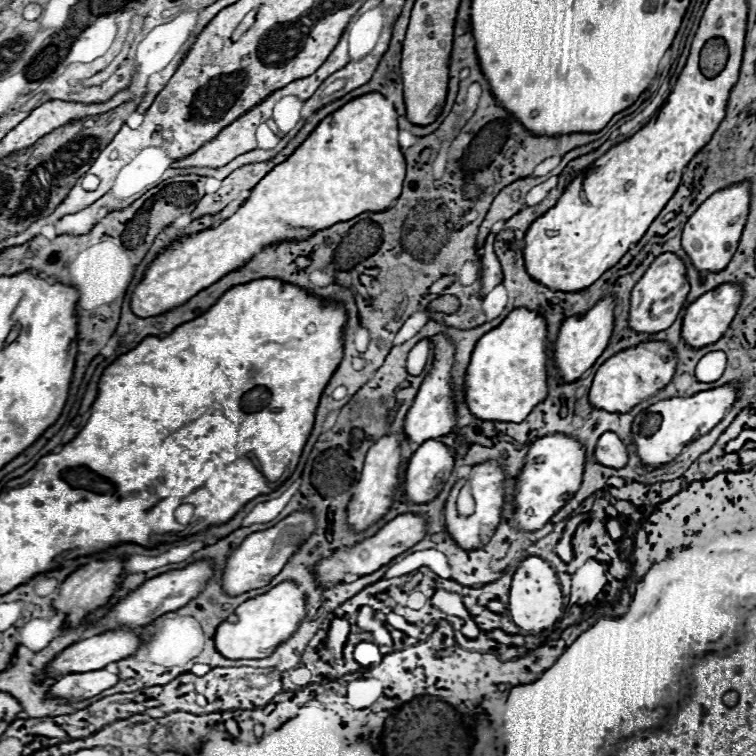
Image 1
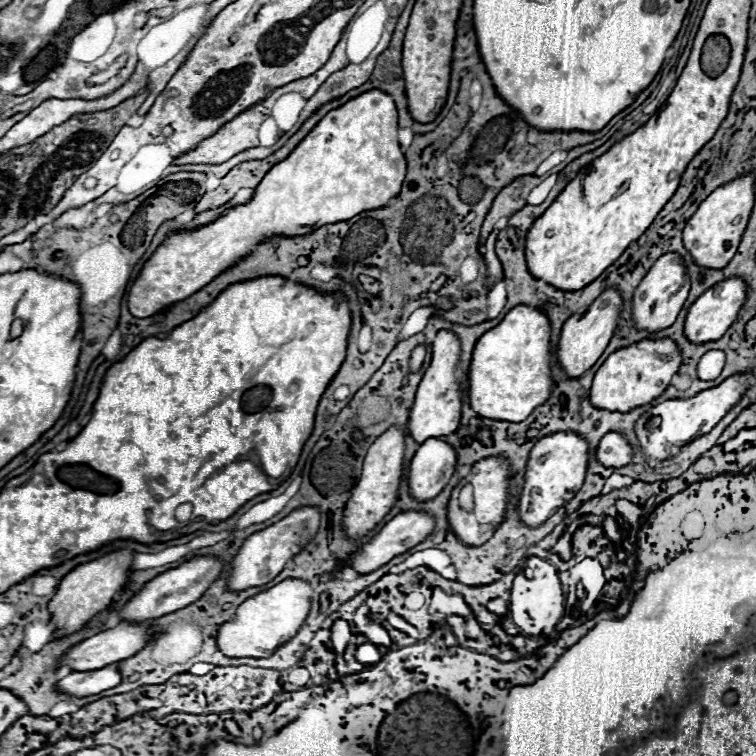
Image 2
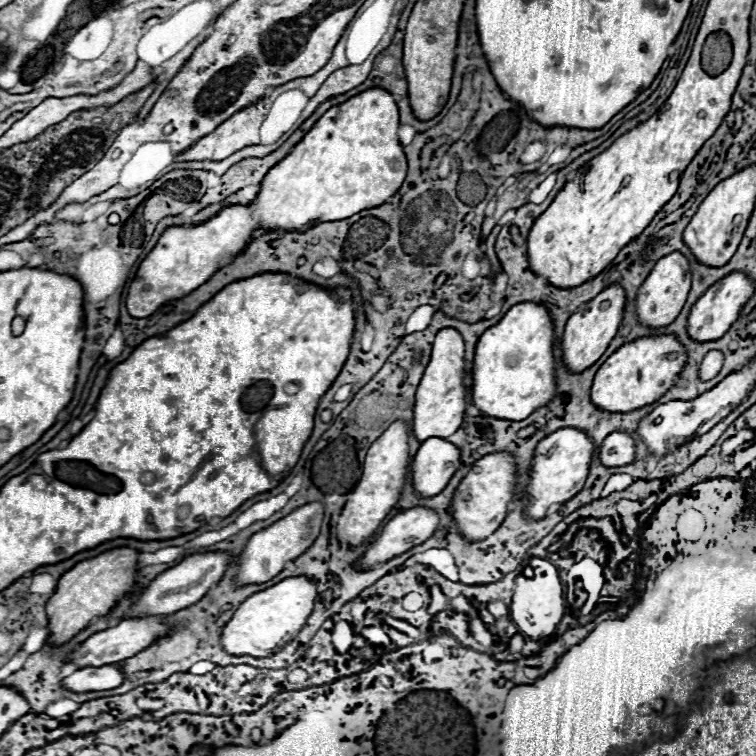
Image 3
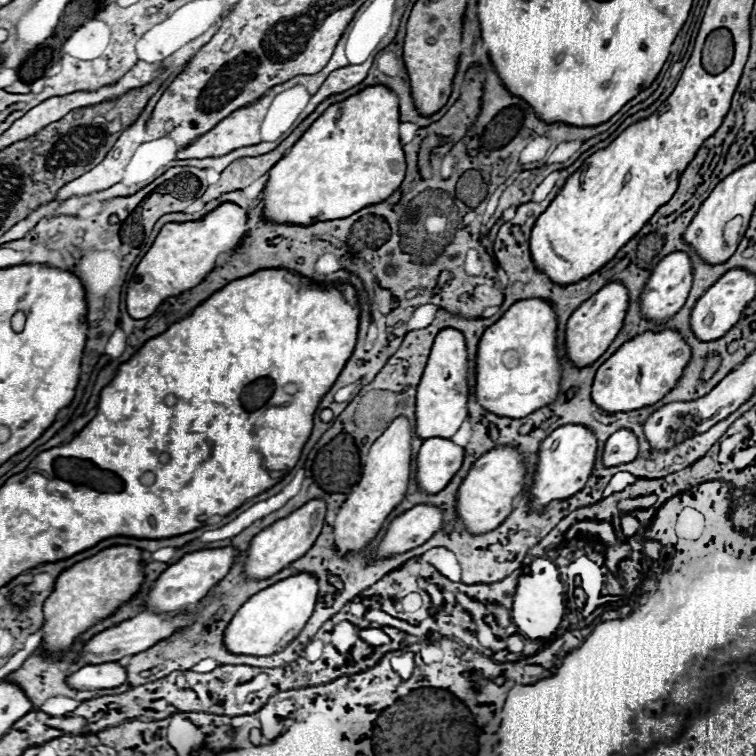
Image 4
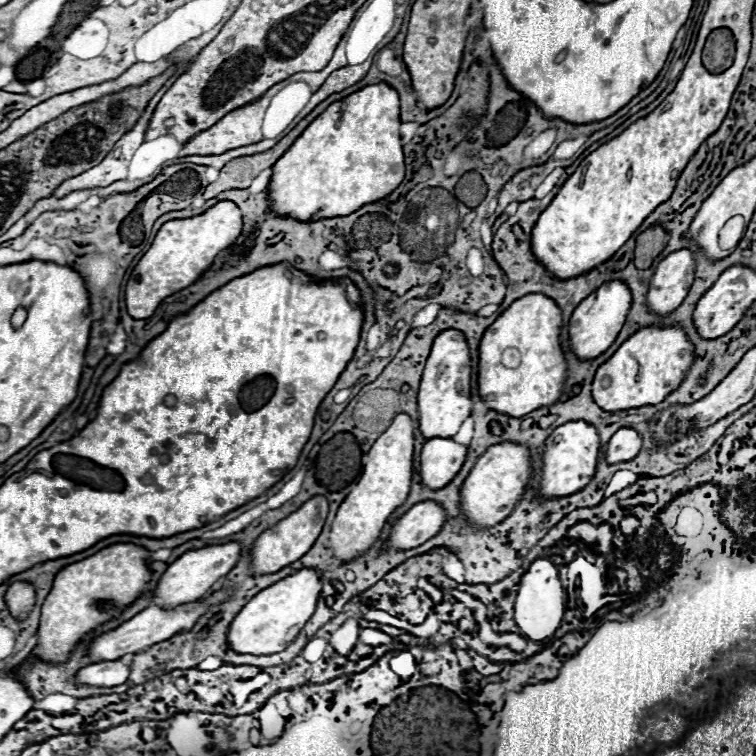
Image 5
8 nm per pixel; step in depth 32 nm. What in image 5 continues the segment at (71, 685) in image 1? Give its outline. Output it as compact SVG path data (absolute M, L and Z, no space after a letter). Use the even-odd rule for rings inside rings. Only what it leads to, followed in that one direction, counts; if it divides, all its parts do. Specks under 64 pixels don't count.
M130 654L116 660L102 660L96 664L88 664L76 674L76 682L86 686L118 686L128 680L130 664L132 664Z

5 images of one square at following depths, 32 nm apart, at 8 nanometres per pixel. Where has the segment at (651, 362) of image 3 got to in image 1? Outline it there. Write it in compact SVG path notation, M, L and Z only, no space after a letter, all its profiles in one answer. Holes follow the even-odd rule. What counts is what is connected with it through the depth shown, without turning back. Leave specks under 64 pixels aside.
M642 342L610 356L596 372L590 388L590 404L606 412L628 412L666 388L676 372L678 356L668 342Z

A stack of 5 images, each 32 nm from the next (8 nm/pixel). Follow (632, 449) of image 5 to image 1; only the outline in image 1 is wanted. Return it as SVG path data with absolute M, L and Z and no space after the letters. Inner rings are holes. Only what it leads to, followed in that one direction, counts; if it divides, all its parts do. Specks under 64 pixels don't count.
M606 432L596 444L594 460L608 468L620 468L628 462L628 446L614 432Z

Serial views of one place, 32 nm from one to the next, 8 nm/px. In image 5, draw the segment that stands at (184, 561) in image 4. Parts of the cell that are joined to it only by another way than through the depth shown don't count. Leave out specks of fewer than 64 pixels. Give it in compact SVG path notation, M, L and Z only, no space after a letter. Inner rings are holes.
M230 540L220 546L204 546L198 550L184 552L176 562L168 566L164 576L158 582L158 588L154 592L154 604L160 606L180 606L184 602L194 602L200 598L200 594L206 594L220 576L226 576L238 562L242 552L242 544L236 540Z

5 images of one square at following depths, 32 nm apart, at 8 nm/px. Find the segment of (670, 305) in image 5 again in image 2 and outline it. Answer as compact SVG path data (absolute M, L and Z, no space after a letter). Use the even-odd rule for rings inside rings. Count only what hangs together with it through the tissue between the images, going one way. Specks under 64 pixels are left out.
M676 252L660 256L634 292L632 316L634 316L636 328L644 328L650 332L668 328L676 320L678 312L682 310L682 306L688 298L688 290L690 290L690 276L688 276L688 266L686 266L684 258Z

